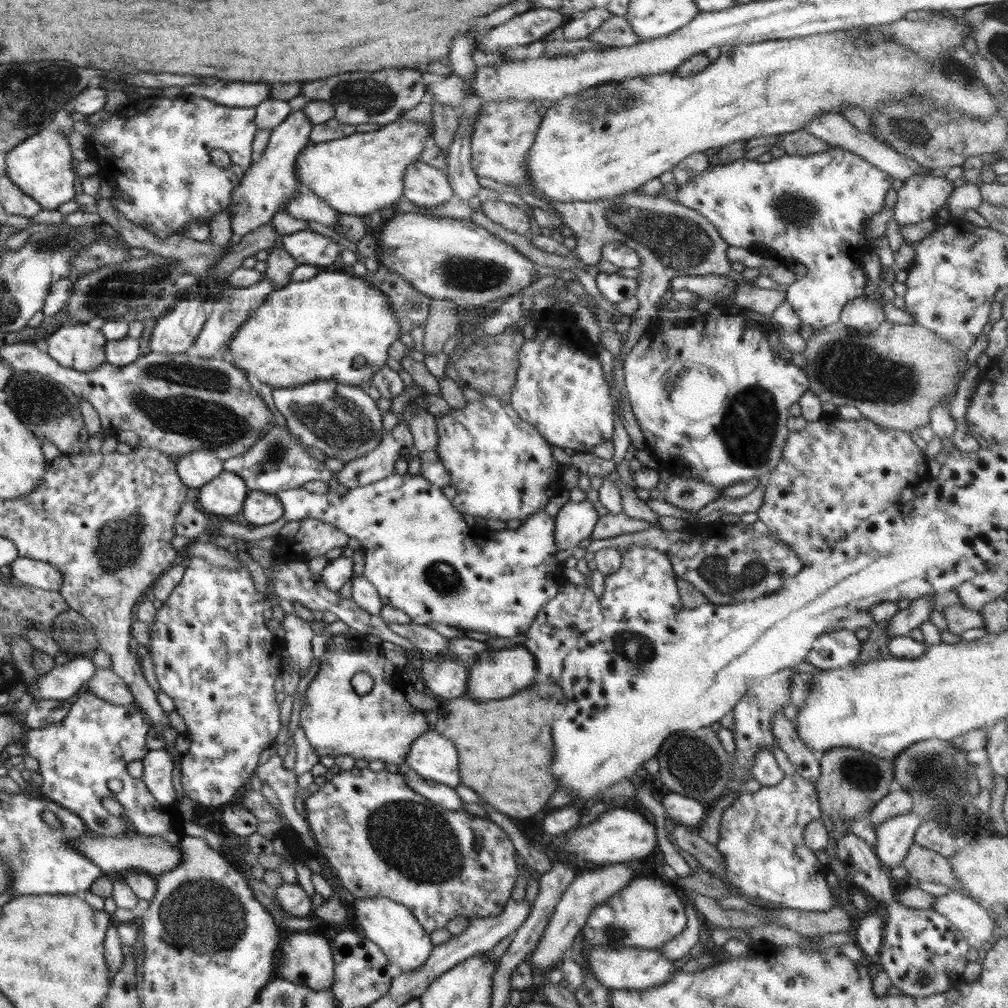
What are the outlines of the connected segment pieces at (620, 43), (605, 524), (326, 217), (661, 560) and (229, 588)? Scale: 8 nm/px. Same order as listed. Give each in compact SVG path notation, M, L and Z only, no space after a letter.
M610 16L588 37L592 42L609 47L629 47L641 43L642 40L623 16Z
M624 510L616 513L601 516L599 523L596 523L590 538L592 540L609 539L623 534L640 532L646 530L650 524L643 519L628 517Z
M305 188L294 201L286 205L285 212L296 219L306 222L315 221L328 228L334 228L338 218L342 216L342 213L338 213L332 209L332 206L328 206L324 199L320 199L311 190Z
M641 544L628 546L622 555L621 567L604 578L604 595L599 599L604 619L623 622L631 618L643 618L645 621L657 621L673 615L683 607L677 575L666 555L657 548Z
M192 557L189 566L185 569L182 580L172 590L168 598L162 601L162 607L157 610L153 622L149 624L150 642L148 650L154 665L154 674L158 679L160 690L172 698L175 711L184 719L188 728L187 734L192 742L188 752L181 758L182 788L185 796L192 799L193 803L200 803L205 806L224 806L224 804L229 804L230 799L234 794L237 794L236 791L250 781L251 775L259 765L263 749L275 742L276 735L282 726L280 725L280 705L276 702L274 690L274 682L277 676L270 674L270 664L268 664L276 636L264 624L266 618L262 615L262 612L267 607L267 601L264 595L256 589L248 566L249 559L247 557L240 558L239 567L235 569L222 568L220 565L210 564L203 558Z

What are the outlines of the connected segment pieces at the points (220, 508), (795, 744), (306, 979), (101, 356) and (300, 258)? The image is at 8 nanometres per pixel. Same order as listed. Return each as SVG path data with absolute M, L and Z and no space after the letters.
M222 472L193 493L198 508L219 518L230 518L241 512L248 488L233 472Z
M774 713L770 724L776 742L780 745L780 749L788 755L795 772L815 784L821 775L820 764L814 757L813 751L802 742L796 732L795 724L790 722L784 713Z
M284 932L279 944L280 955L277 956L278 968L275 969L275 974L278 974L280 979L307 986L312 990L327 990L333 983L336 966L330 943L318 932Z
M76 323L53 332L43 347L61 365L90 372L107 362L107 342L96 325Z
M298 232L282 237L281 247L286 250L290 256L294 257L297 264L310 264L316 267L329 267L336 262L336 258L341 256L341 247L336 241L328 236L322 236L318 232Z

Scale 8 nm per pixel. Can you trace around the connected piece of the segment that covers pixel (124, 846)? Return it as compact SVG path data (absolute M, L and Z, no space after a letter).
M84 834L77 840L69 842L71 847L78 849L84 853L90 860L94 861L101 869L103 869L104 876L110 872L144 872L151 876L158 878L163 872L174 868L181 860L182 853L177 846L172 846L159 836L144 836L143 834L126 834L118 838L111 836L92 836L91 834Z

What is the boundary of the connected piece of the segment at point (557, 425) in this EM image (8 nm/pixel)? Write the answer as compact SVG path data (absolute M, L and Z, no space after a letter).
M569 310L552 311L538 323L532 340L524 340L518 352L517 382L509 402L522 420L529 422L555 446L592 452L614 432L610 391L598 361L596 347L582 338Z

